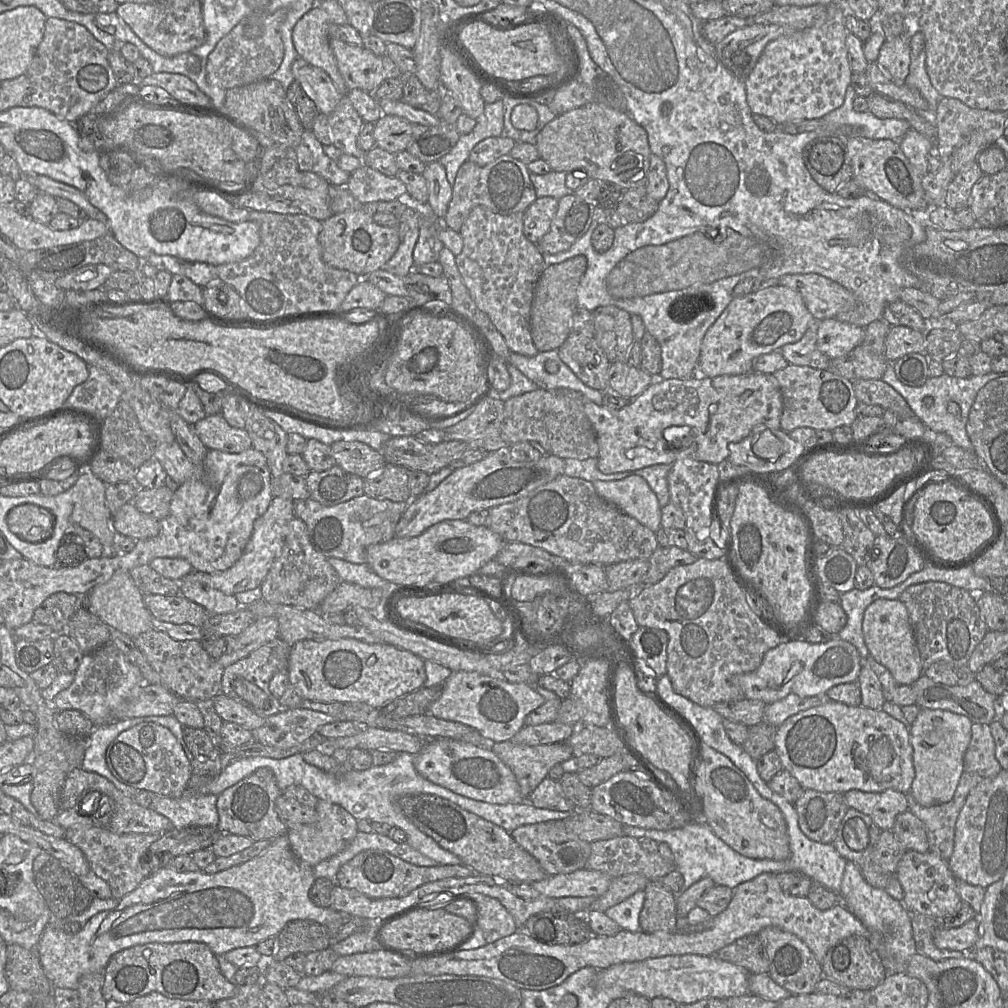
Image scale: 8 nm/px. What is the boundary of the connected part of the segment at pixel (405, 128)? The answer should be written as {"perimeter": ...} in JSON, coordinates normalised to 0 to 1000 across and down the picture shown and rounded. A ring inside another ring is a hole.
{"perimeter":[[[380,113],[372,122],[373,144],[390,153],[403,149],[409,139],[411,124],[416,123],[409,123],[396,115]]]}

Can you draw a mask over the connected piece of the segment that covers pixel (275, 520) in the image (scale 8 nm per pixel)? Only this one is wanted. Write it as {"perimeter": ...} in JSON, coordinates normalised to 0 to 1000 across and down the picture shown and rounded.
{"perimeter":[[[271,493],[264,508],[253,517],[250,531],[239,553],[228,563],[220,567],[193,566],[193,574],[201,580],[225,590],[233,590],[258,582],[271,559],[280,548],[285,521],[292,513],[291,496]]]}

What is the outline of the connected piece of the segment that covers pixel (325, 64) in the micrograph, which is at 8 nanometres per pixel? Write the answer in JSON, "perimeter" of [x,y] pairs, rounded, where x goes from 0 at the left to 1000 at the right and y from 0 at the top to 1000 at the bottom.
{"perimeter":[[[313,4],[295,21],[290,38],[296,57],[320,68],[334,89],[343,94],[345,89],[326,44],[327,25],[325,14]]]}

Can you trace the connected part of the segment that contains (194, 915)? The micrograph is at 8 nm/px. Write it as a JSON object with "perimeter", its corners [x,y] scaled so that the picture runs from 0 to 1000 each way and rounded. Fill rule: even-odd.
{"perimeter":[[[284,826],[273,831],[257,849],[219,865],[179,865],[170,858],[160,861],[147,869],[132,885],[119,892],[114,902],[93,908],[73,928],[68,928],[49,916],[36,938],[36,944],[53,980],[75,982],[81,967],[103,963],[116,944],[147,936],[201,936],[217,948],[235,940],[254,939],[259,934],[276,929],[288,914],[311,913],[324,920],[328,938],[337,919],[349,909],[329,900],[319,901],[313,898],[307,890],[312,874],[311,860],[294,850]]]}

